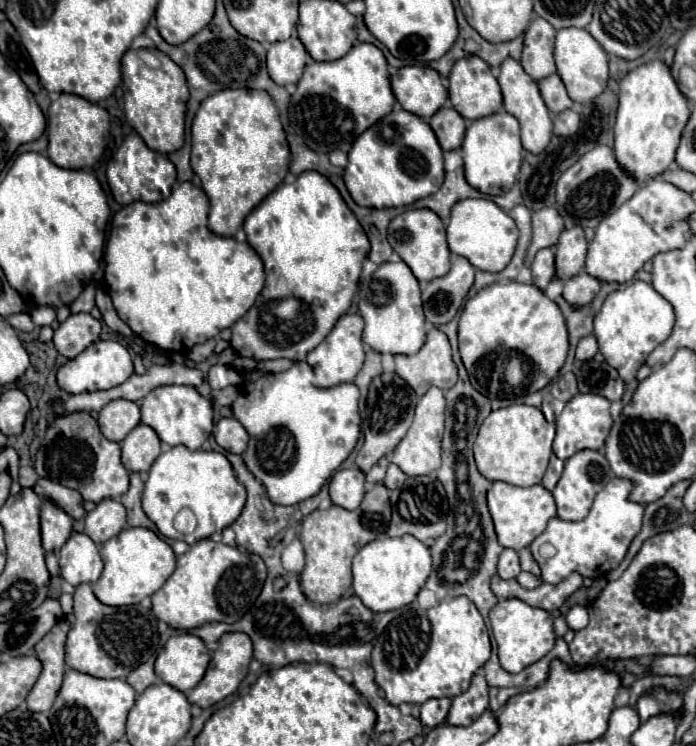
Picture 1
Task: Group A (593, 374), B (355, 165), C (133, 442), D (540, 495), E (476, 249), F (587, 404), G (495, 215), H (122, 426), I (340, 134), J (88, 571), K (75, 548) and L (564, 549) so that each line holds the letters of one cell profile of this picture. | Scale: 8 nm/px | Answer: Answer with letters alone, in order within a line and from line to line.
A
B
C
D
E G
F
H
I
J K
L

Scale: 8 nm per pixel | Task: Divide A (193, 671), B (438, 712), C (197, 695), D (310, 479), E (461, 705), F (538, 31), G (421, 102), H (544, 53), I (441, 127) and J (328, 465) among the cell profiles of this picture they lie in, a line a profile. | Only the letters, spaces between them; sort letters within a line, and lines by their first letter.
A
B
C
D J
E
F H
G
I

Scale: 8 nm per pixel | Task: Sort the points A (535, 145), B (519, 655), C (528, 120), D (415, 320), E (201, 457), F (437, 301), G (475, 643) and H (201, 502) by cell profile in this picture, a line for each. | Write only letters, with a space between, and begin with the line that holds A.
A C
B
D
E H
F
G

